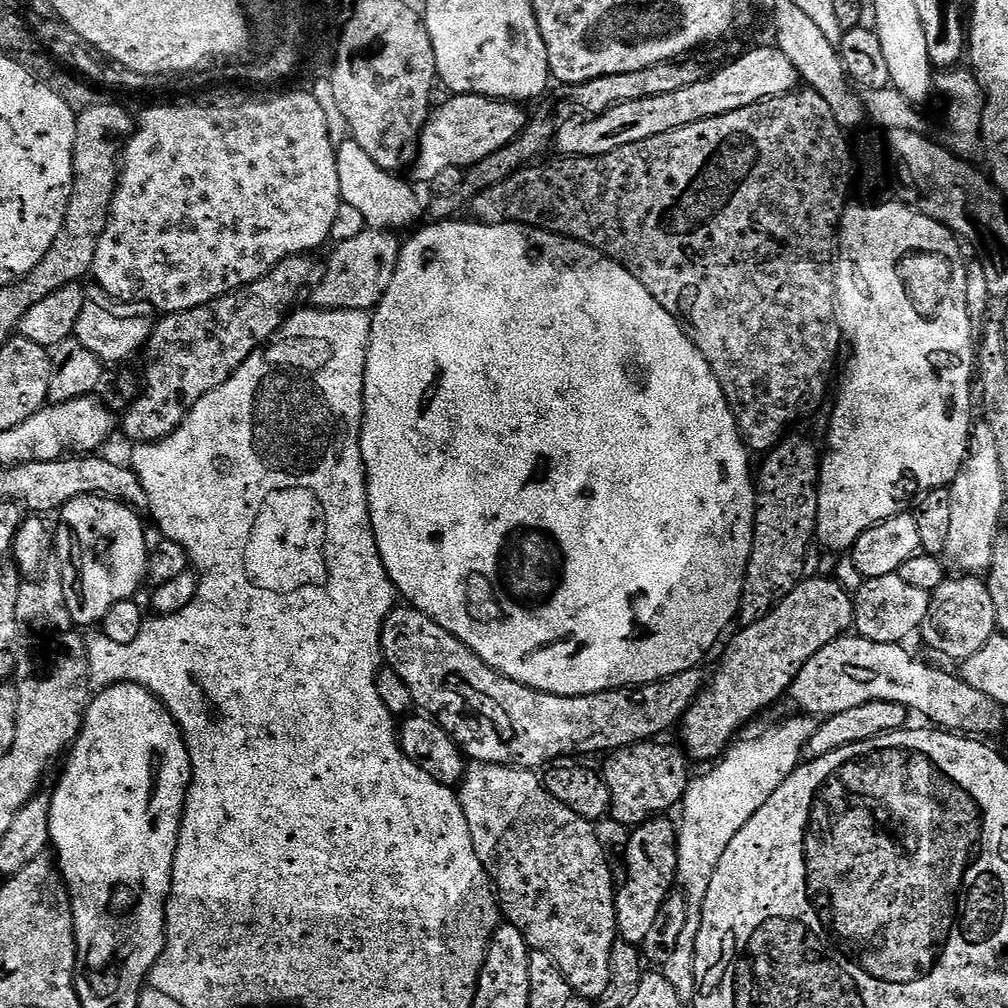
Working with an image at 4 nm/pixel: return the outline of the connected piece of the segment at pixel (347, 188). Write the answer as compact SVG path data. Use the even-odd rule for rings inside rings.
M349 138L340 143L336 161L341 201L362 210L362 218L366 218L369 229L401 230L419 218L420 208L416 205L415 194L408 188L396 188L397 177L378 167L356 140Z

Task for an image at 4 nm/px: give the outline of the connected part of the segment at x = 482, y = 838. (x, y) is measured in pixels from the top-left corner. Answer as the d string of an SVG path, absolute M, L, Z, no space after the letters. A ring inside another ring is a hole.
M469 763L464 770L464 779L458 785L458 795L462 814L466 814L466 822L470 826L470 838L474 842L474 850L478 854L482 866L488 872L488 876L494 881L494 891L502 909L503 919L511 924L516 920L516 912L520 912L520 916L528 916L528 920L532 920L532 928L528 928L528 932L532 932L532 936L526 937L524 943L529 949L548 954L574 994L576 992L584 998L598 998L604 995L606 990L608 992L611 987L611 950L618 939L618 933L616 931L616 885L614 886L614 876L608 869L608 860L604 857L604 848L600 845L599 838L596 837L597 825L593 821L574 814L574 810L570 810L570 806L562 806L562 802L558 802L558 798L550 795L544 786L543 779L535 771L511 764Z

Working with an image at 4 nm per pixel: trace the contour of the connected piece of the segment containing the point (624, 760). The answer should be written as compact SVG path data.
M655 739L642 740L625 748L617 748L603 757L602 775L610 790L610 820L631 830L638 824L663 817L681 803L690 783L685 753L672 744L656 744Z

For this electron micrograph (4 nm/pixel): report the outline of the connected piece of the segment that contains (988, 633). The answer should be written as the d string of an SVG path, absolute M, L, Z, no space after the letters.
M956 574L945 578L929 595L928 613L920 624L919 639L928 643L932 652L948 660L963 662L974 657L998 632L994 602L990 602L987 583L976 574Z

